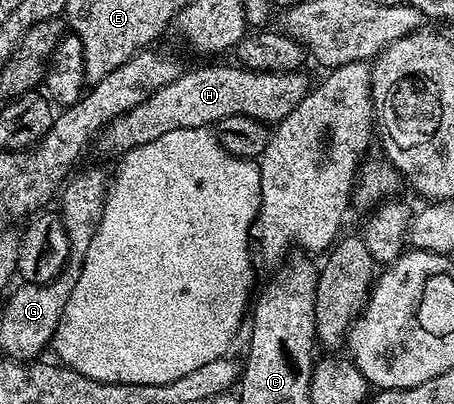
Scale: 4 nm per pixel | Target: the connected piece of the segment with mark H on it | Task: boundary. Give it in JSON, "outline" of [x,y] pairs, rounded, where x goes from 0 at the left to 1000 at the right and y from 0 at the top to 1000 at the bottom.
{"outline":[[[509,158],[449,161],[416,181],[414,173],[399,178],[392,196],[366,205],[366,215],[330,235],[330,245],[231,309],[218,342],[222,374],[256,394],[313,354],[339,354],[339,344],[366,334],[366,324],[454,319],[474,312],[474,300],[491,304],[507,287],[551,287],[575,302],[606,304],[639,285],[683,218],[683,203],[661,176],[564,181],[526,158]]]}

